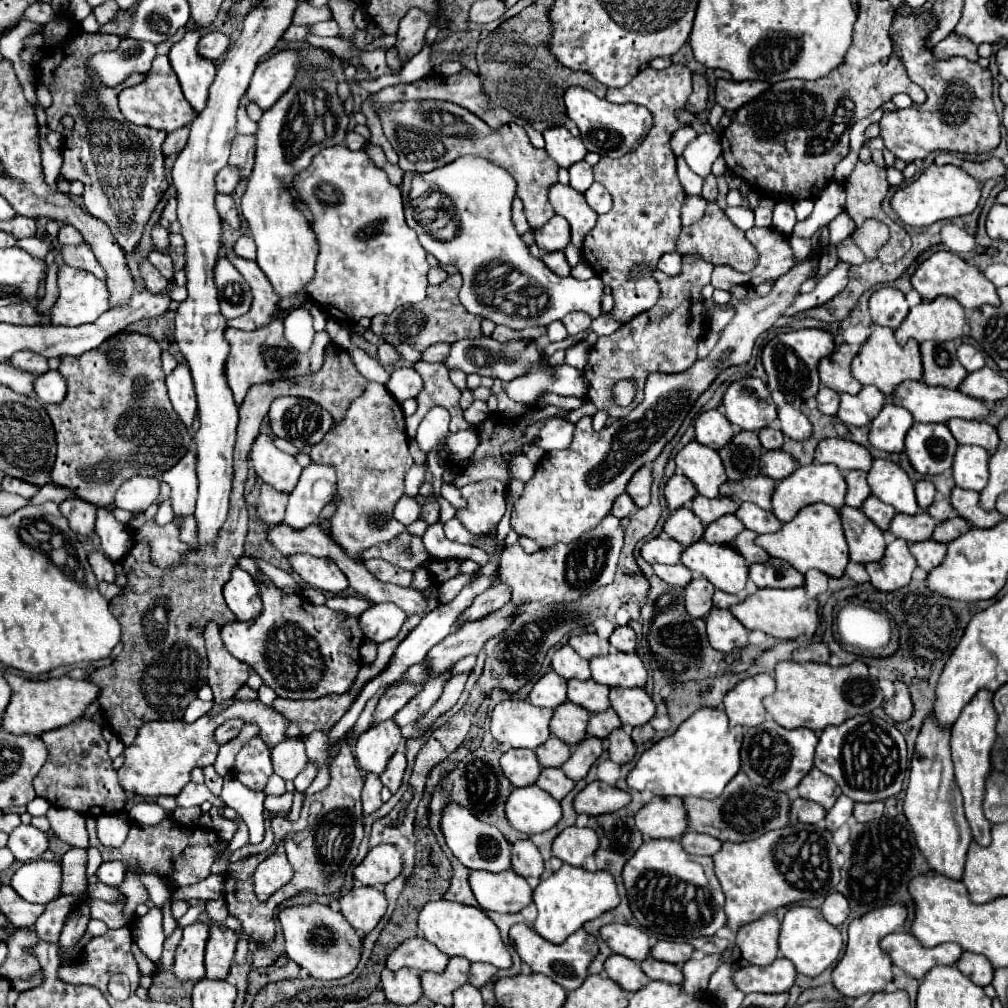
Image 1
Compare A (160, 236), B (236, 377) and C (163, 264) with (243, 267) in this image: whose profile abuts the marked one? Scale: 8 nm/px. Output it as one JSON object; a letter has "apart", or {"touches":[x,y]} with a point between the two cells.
{"A":"apart","B":{"touches":[254,329]},"C":"apart"}

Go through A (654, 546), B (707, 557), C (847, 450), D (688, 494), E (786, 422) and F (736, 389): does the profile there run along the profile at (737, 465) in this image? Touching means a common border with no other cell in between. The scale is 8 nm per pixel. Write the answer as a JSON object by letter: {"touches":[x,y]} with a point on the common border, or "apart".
{"A":"apart","B":"apart","C":"apart","D":"apart","E":"apart","F":{"touches":[748,430]}}

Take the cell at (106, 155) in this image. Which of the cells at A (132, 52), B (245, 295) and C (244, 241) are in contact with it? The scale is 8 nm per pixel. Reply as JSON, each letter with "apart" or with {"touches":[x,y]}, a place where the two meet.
{"A":{"touches":[98,77]},"B":"apart","C":"apart"}

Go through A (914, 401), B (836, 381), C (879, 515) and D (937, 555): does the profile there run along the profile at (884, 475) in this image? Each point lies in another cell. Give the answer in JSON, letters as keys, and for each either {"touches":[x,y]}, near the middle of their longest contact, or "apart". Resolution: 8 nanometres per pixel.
{"A":"apart","B":"apart","C":{"touches":[885,502]},"D":"apart"}

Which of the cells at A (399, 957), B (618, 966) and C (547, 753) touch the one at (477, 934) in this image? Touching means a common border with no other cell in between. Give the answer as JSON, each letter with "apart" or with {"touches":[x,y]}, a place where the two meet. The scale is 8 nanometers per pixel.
{"A":{"touches":[433,945]},"B":"apart","C":"apart"}

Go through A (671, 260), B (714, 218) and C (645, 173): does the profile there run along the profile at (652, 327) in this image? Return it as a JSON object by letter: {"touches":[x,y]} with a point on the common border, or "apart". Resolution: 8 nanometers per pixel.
{"A":{"touches":[680,268]},"B":{"touches":[708,262]},"C":{"touches":[646,309]}}

